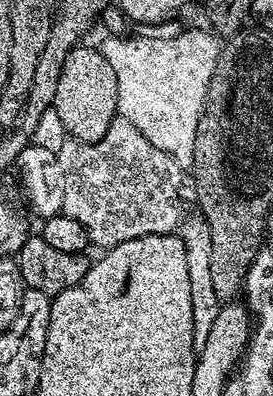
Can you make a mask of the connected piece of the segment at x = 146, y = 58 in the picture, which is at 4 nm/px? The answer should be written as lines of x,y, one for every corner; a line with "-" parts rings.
189,29
174,37
109,35
99,45
107,63
115,67
119,83
118,114
131,122
156,149
175,159
183,171
193,168
195,131
205,111
207,87
222,50
218,38
202,29

